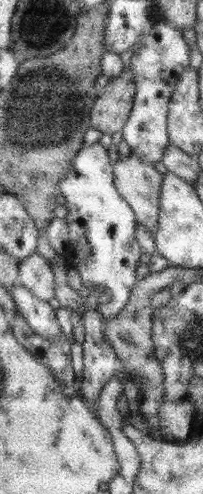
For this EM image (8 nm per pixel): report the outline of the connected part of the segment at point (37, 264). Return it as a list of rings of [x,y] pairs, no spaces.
[[[34,255],[19,262],[19,284],[41,301],[49,302],[56,296],[52,265],[41,255]]]

